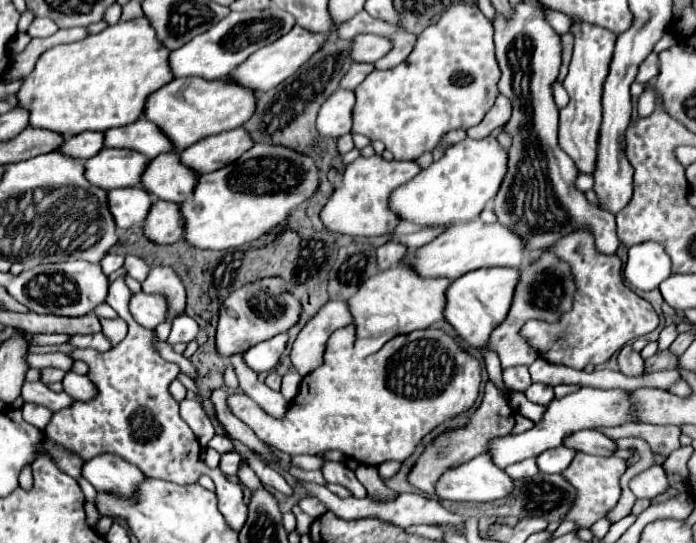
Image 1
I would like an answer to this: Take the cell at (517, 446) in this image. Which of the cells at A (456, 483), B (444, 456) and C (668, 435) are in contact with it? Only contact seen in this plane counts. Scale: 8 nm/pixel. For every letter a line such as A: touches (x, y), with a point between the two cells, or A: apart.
A: touches (493, 461)
B: touches (496, 438)
C: touches (620, 425)

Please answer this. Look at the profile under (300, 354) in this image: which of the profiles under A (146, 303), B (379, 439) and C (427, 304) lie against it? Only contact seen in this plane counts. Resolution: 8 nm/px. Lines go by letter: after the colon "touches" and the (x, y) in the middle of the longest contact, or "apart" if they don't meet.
A: apart
B: touches (325, 347)
C: touches (350, 311)

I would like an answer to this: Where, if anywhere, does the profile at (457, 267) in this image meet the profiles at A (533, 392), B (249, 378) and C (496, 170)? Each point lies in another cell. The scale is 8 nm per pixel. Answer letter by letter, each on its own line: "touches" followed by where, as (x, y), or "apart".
A: apart
B: apart
C: touches (463, 222)

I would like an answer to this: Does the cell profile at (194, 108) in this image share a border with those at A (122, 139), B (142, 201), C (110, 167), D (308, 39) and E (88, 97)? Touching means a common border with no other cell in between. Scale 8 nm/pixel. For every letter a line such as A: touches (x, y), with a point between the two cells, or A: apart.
A: touches (162, 130)
B: apart
C: apart
D: touches (243, 83)
E: touches (153, 94)

